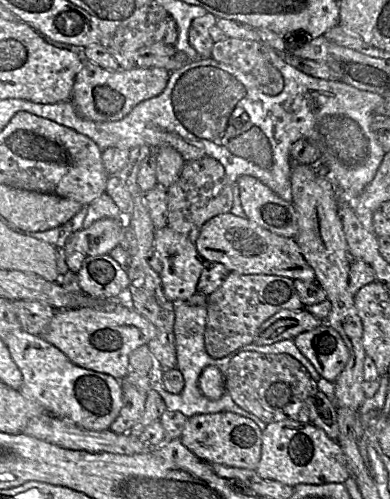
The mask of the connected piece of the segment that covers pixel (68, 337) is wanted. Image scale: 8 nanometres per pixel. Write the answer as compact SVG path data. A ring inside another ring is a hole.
M116 300L101 307L56 311L40 336L61 350L75 365L122 380L131 370L131 352L155 337L155 327L132 307L119 304Z

